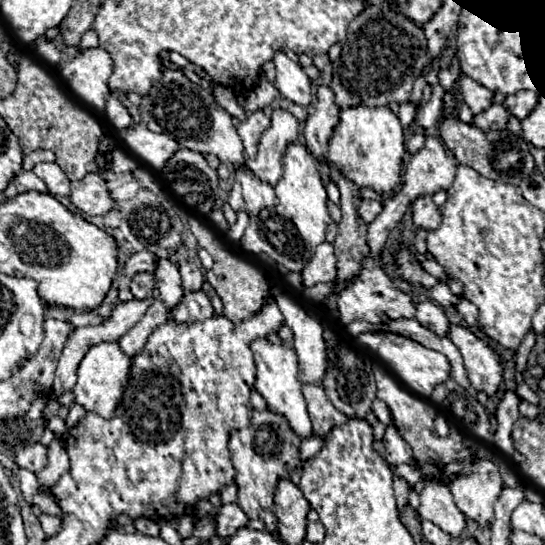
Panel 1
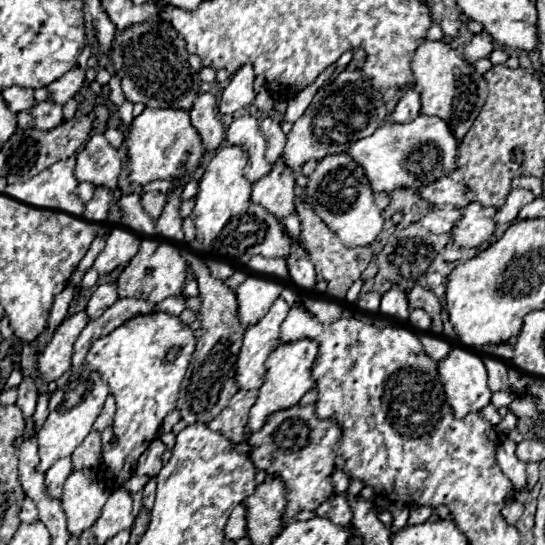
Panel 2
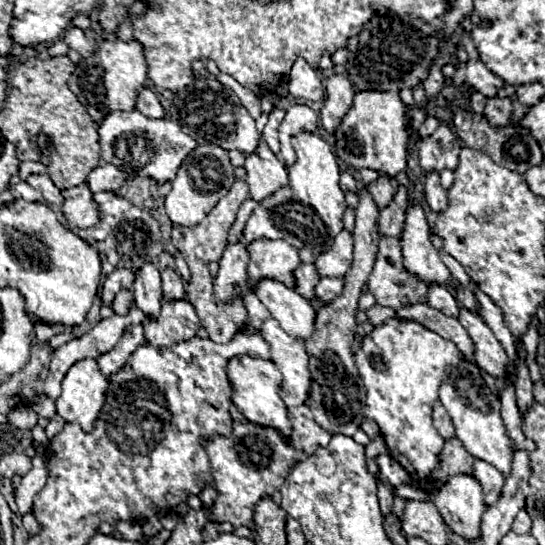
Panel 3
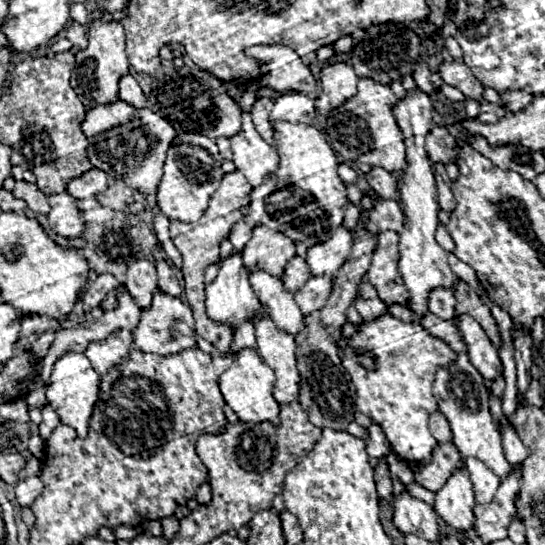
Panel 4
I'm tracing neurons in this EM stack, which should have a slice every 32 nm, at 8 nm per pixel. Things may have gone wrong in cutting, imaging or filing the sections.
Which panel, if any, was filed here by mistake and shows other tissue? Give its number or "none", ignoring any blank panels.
none

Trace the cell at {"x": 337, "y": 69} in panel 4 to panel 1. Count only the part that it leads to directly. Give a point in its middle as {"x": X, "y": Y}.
{"x": 318, "y": 129}

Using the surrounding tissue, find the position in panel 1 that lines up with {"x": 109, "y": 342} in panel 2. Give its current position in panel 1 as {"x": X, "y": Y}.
{"x": 422, "y": 354}

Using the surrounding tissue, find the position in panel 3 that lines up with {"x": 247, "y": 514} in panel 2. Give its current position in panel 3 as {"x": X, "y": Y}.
{"x": 286, "y": 528}

